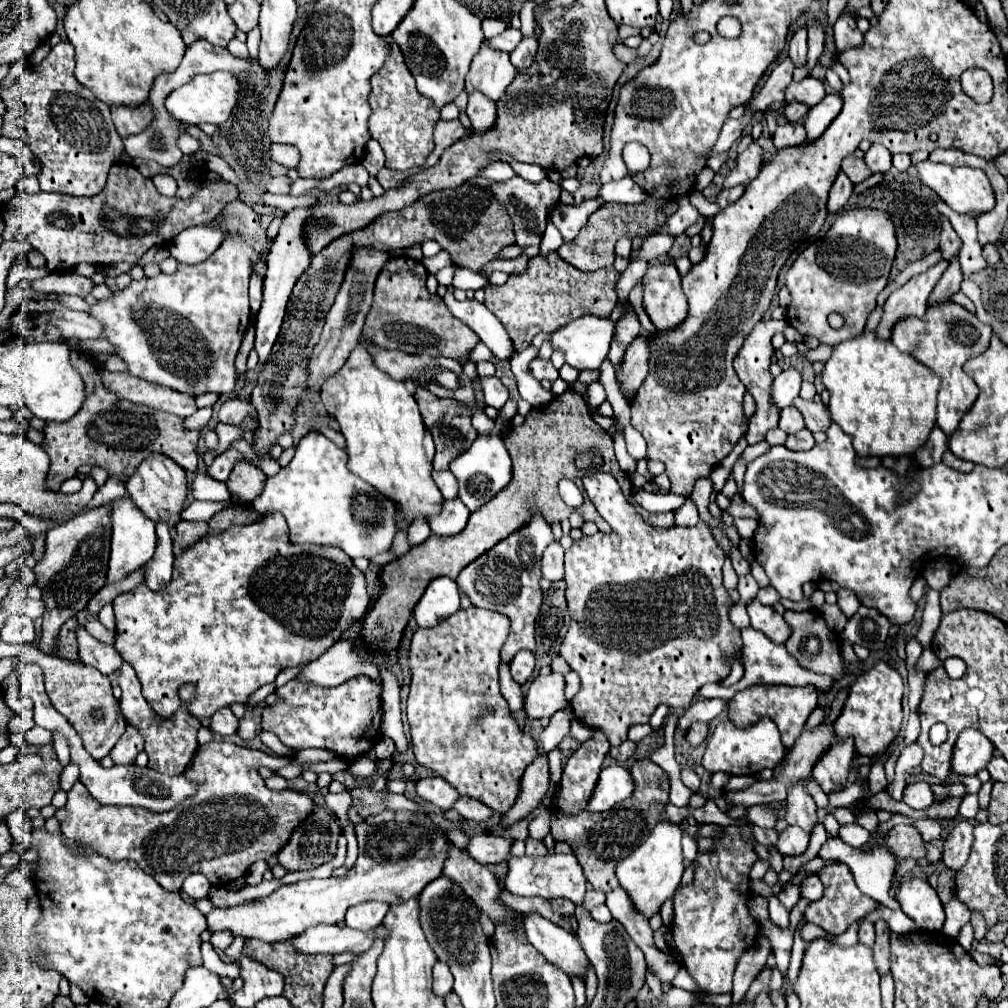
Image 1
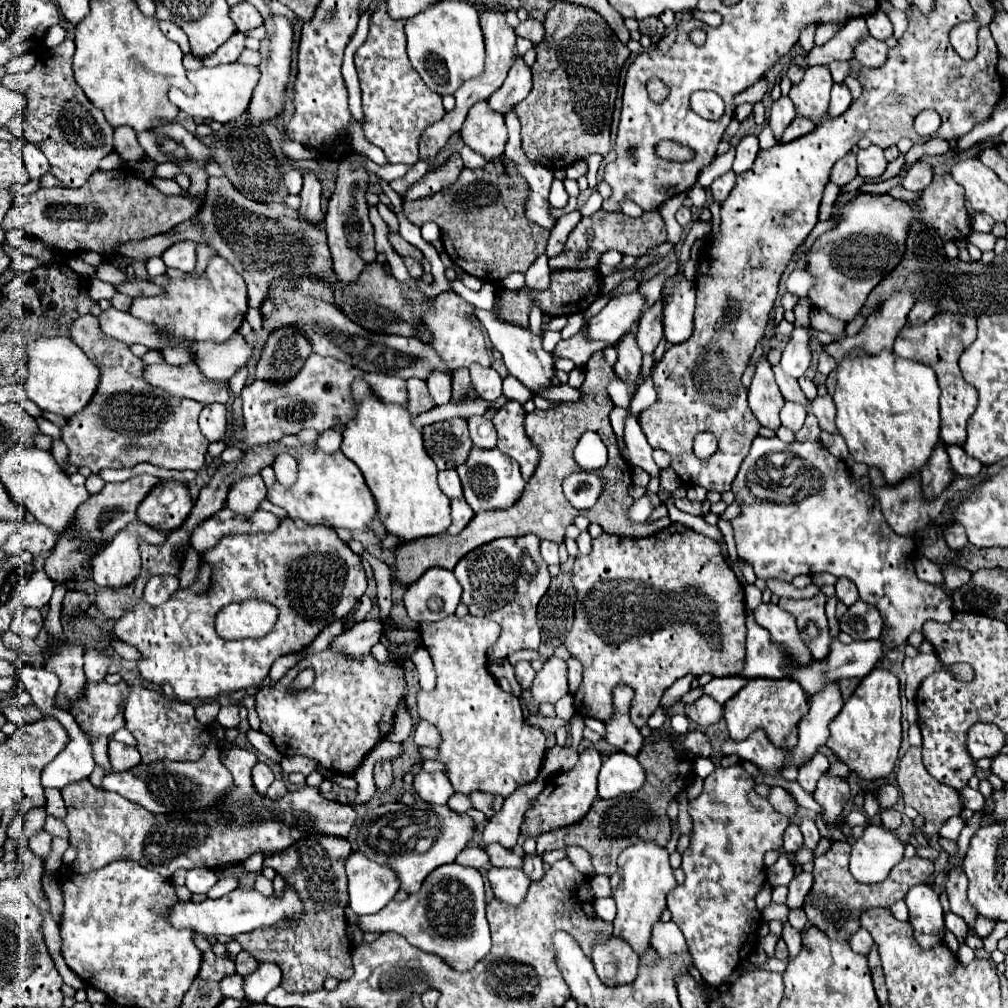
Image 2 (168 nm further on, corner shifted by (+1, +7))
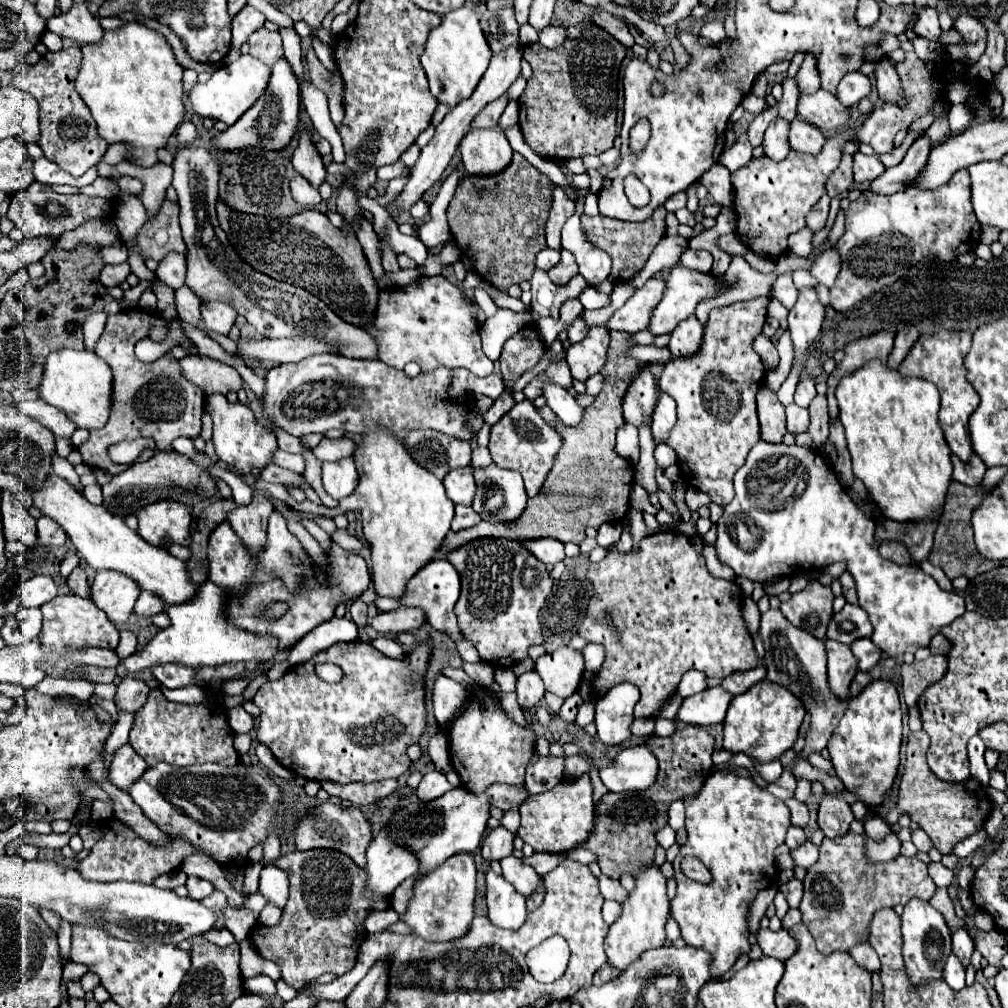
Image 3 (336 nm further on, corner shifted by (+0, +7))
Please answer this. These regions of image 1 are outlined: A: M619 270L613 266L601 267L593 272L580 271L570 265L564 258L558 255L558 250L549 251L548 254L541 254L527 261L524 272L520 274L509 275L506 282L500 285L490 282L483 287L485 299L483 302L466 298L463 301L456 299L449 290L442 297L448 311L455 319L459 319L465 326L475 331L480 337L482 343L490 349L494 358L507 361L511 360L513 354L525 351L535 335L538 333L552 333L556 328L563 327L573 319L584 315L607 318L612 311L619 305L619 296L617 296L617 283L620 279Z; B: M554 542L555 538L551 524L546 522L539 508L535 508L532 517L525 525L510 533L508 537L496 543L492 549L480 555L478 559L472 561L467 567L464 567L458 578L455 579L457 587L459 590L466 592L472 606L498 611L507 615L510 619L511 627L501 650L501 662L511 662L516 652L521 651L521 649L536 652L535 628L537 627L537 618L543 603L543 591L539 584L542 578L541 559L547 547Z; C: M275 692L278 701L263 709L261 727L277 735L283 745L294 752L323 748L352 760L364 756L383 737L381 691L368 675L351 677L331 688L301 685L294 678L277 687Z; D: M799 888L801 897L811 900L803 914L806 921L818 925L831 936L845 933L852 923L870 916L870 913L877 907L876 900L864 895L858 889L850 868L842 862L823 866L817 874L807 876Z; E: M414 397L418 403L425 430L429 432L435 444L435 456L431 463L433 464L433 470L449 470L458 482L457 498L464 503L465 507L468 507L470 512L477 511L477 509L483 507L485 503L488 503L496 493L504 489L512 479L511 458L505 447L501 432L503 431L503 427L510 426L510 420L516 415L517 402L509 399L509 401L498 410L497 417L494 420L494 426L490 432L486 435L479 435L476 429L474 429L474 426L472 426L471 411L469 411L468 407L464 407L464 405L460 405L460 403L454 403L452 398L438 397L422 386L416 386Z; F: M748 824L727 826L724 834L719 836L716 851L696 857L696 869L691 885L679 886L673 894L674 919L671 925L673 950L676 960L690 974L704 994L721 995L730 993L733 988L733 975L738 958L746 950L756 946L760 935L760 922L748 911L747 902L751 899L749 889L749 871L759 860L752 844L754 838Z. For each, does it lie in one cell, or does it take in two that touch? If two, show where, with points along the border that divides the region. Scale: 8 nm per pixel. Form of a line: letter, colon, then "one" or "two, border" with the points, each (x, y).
A: two, border (483, 301), (483, 304), (503, 326), (511, 340), (513, 353)
B: one
C: one
D: two, border (818, 873), (824, 890), (817, 900), (811, 902)
E: two, border (479, 435), (466, 450), (449, 462), (449, 469)
F: one

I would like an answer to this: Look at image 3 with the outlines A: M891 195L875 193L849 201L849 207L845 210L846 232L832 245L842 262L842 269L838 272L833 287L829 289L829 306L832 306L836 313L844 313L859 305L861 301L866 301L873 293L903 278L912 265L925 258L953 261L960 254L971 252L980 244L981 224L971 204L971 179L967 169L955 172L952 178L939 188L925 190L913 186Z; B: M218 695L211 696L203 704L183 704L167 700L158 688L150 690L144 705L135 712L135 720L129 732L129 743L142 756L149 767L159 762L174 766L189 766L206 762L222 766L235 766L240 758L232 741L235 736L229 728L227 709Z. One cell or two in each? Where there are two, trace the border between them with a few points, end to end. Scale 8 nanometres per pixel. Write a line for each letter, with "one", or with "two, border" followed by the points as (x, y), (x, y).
A: one
B: one

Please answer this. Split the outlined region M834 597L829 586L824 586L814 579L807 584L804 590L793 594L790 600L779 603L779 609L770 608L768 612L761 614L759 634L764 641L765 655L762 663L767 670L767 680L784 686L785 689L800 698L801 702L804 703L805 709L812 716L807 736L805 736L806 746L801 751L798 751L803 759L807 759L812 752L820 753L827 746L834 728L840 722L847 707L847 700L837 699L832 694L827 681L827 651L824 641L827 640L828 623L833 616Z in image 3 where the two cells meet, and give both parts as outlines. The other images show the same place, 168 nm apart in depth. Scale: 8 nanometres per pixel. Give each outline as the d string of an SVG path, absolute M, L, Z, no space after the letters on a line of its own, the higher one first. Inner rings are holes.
M814 579L804 590L793 594L790 600L779 603L779 610L797 628L809 632L817 640L826 641L834 597L829 586Z
M770 608L761 614L759 634L764 641L765 655L763 666L767 670L767 680L780 684L792 692L809 711L812 720L805 736L804 748L798 751L803 759L807 759L812 752L821 752L840 722L847 700L839 700L832 694L827 681L827 651L824 641L817 640L809 632L794 626L779 609Z

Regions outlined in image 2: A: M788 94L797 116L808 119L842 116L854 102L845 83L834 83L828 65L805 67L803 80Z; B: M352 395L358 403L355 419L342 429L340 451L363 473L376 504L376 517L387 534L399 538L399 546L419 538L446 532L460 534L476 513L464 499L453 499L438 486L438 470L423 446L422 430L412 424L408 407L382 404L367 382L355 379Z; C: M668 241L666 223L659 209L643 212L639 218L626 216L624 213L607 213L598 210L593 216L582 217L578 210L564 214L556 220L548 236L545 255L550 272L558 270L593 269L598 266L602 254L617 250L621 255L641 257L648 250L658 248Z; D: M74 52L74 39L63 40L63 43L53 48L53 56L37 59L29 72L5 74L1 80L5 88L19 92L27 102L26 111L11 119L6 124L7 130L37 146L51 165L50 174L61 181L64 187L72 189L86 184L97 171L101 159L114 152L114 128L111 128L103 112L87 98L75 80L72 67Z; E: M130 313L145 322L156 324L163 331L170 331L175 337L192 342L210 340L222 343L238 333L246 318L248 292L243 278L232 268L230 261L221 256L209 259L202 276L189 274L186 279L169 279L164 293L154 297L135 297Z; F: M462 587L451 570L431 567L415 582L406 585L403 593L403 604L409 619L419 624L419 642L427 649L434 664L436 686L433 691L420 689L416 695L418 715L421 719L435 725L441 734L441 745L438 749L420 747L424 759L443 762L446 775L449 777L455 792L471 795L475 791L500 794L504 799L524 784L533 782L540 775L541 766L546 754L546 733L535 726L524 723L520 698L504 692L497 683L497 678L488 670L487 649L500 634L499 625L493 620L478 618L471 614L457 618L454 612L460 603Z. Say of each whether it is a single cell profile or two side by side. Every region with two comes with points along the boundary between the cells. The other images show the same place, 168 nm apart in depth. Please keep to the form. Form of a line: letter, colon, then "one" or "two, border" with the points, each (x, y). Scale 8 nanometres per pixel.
A: two, border (834, 83), (829, 92), (826, 116)
B: two, border (450, 501), (451, 520), (447, 530)
C: two, border (582, 217), (569, 232), (563, 249), (548, 259)
D: one
E: one
F: two, border (453, 615), (447, 615), (432, 621), (423, 621), (419, 624)

